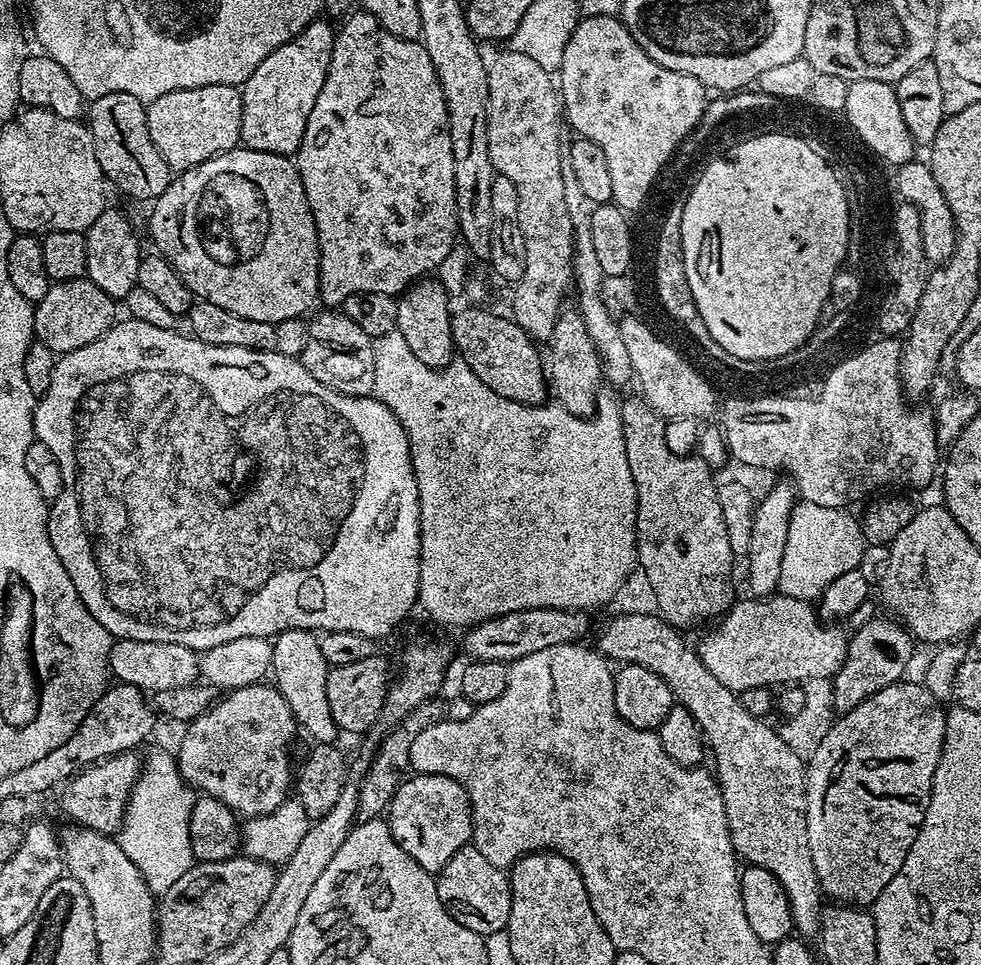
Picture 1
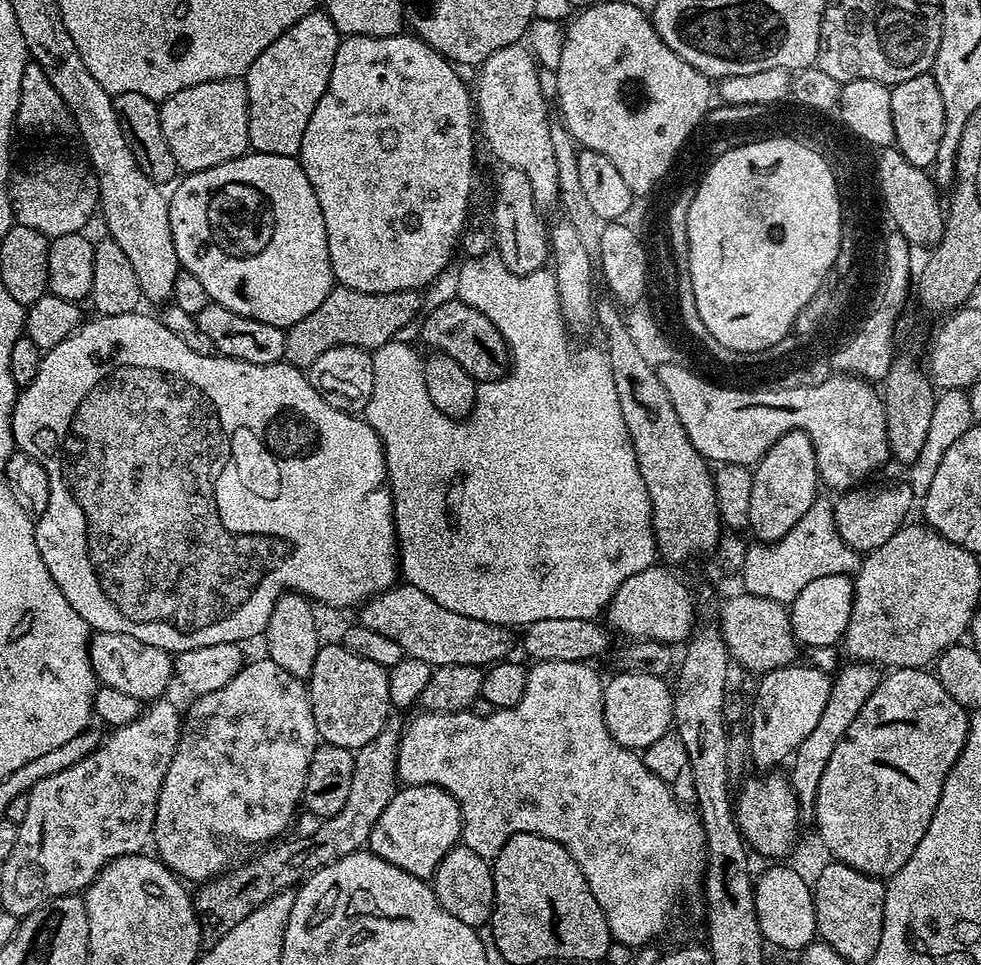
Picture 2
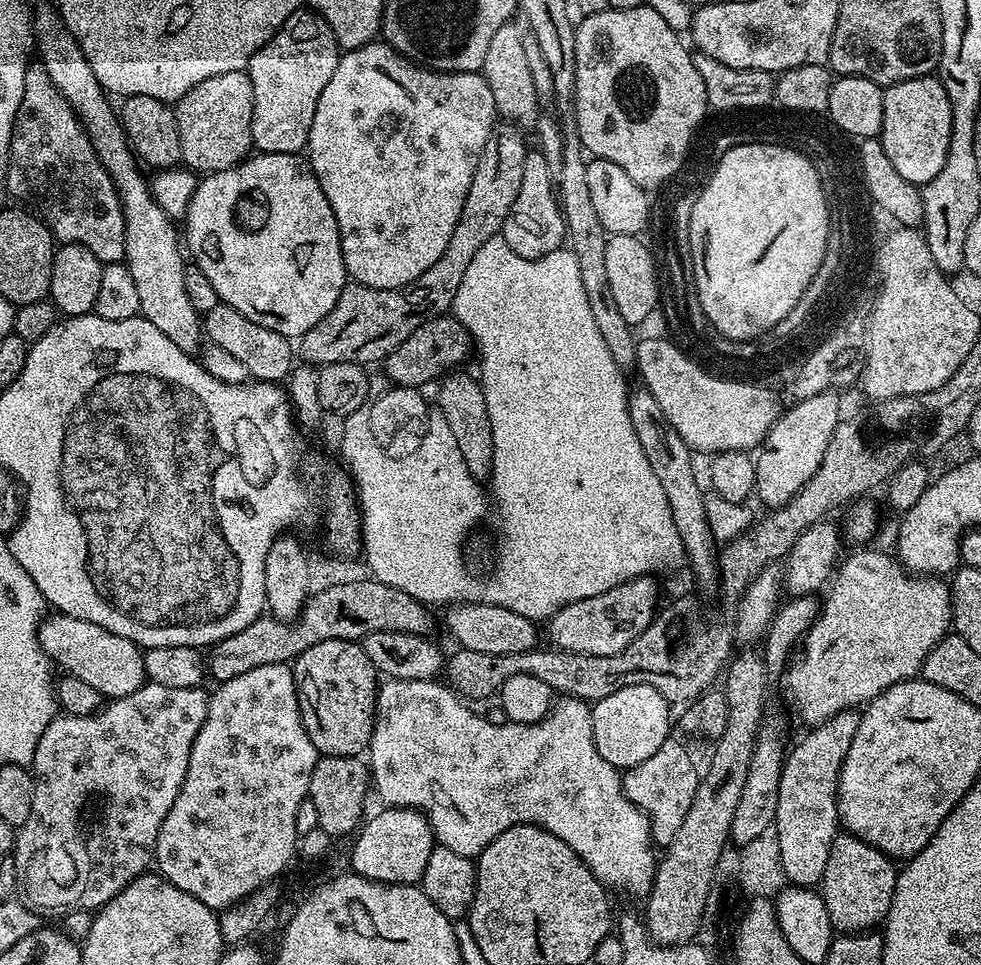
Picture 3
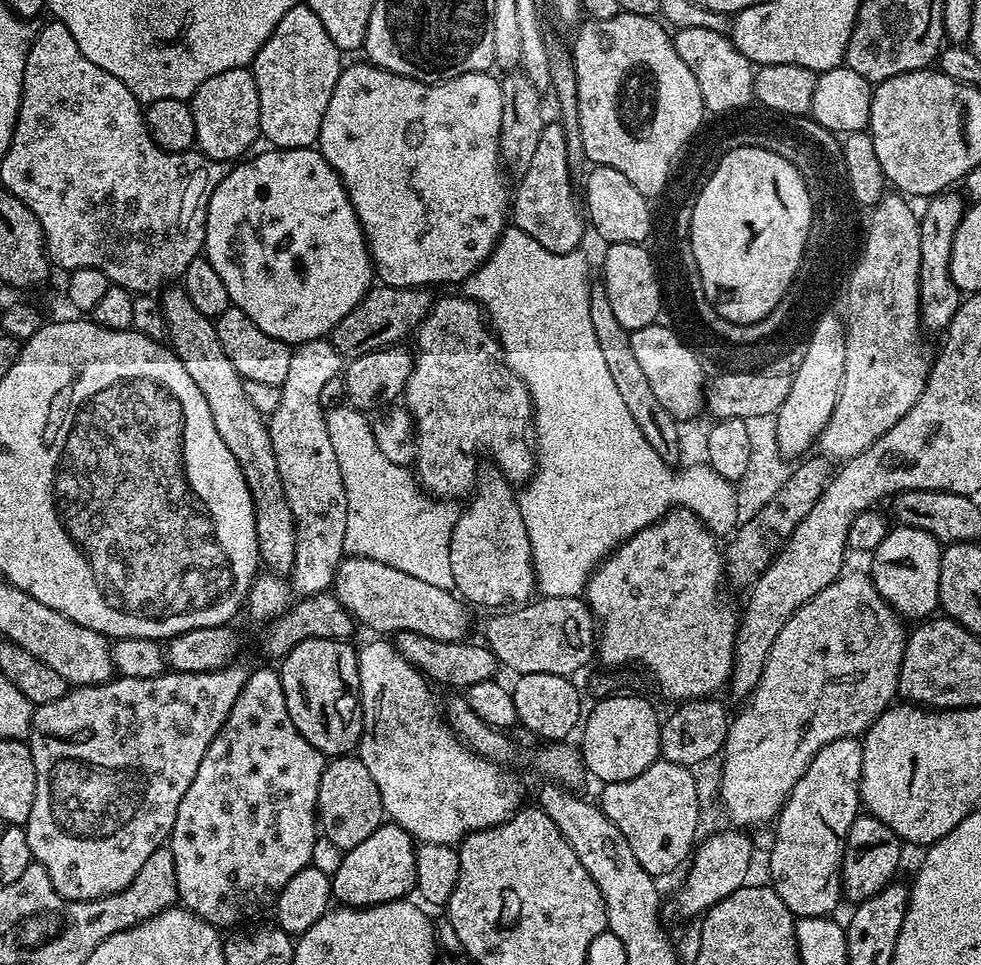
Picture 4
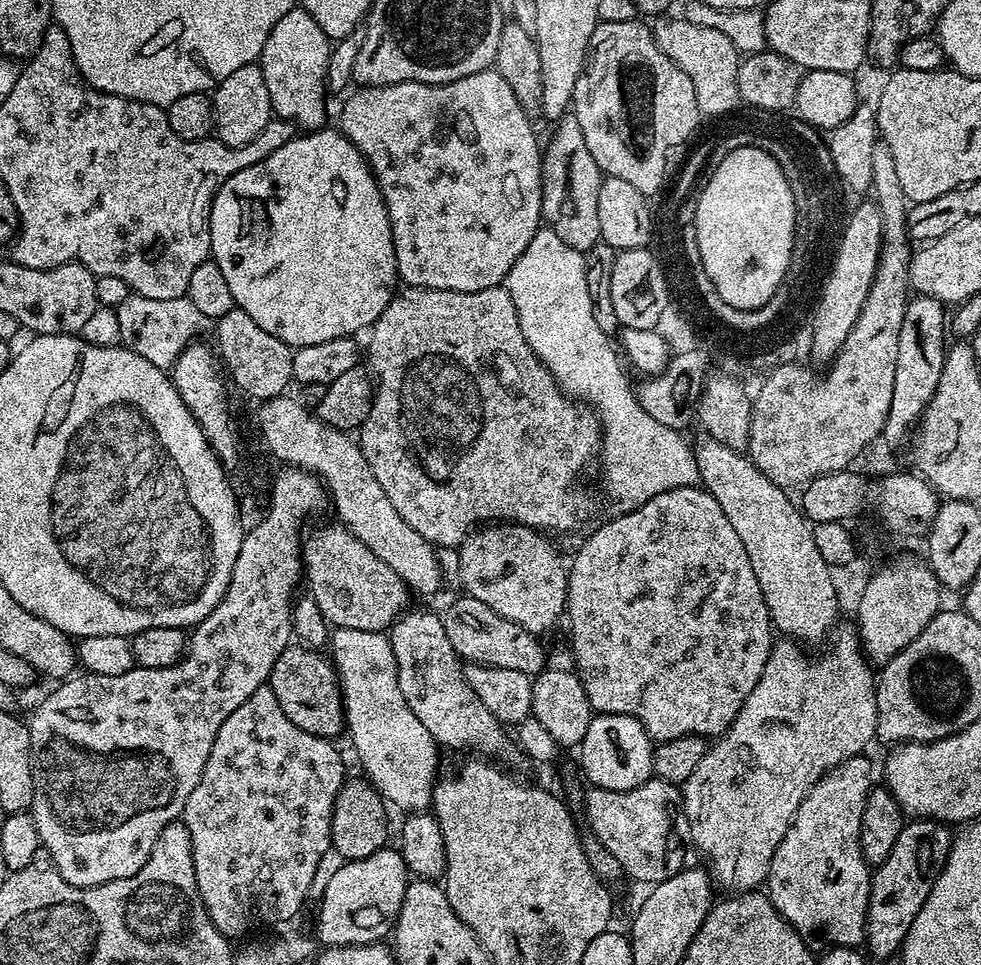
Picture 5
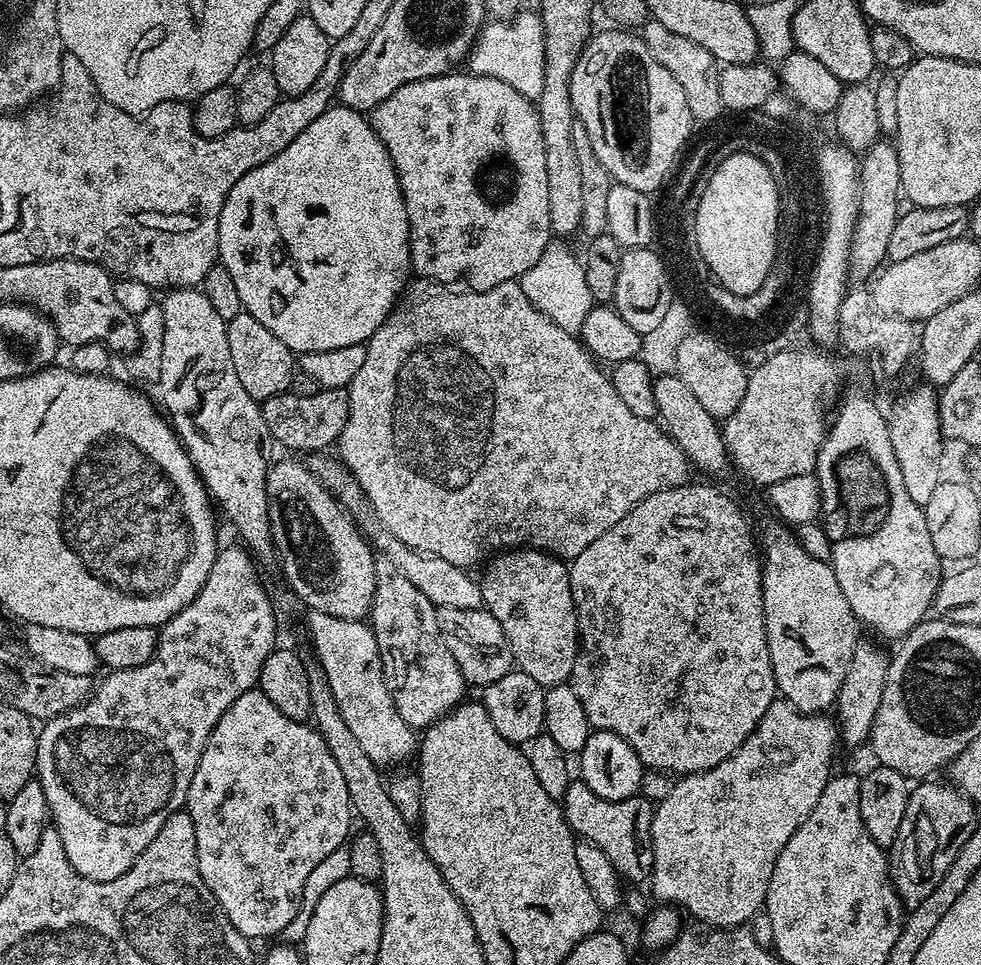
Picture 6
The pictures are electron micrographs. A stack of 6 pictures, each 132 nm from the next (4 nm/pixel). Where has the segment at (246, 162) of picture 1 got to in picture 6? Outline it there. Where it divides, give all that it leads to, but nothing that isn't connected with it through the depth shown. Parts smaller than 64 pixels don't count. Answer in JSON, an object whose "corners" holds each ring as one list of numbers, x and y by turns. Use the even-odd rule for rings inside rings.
{"corners":[[333,106,325,110,322,118,310,122,282,154,274,154,270,162,262,162,254,170,242,174,238,182,234,182,234,190,225,198,218,226,218,242,220,243,219,263,234,278,234,286,238,289,240,307,248,312,270,334,287,346,294,354,317,352,318,350,338,350,342,346,364,344,384,324,384,320,396,307,405,288,413,275,412,259,410,258,410,222,406,218,406,202,402,194,402,186,398,182,398,174,394,170,394,162,386,150,386,146,373,130,369,117,352,108]]}

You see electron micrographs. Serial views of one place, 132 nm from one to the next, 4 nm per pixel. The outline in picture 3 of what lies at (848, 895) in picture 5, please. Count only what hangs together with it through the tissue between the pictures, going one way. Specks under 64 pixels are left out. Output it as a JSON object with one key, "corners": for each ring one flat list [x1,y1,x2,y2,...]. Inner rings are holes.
{"corners":[[856,710,834,714,834,718,809,727,805,731,808,733,793,748,790,748,784,757,781,781,778,783,778,808,774,825,777,828,778,847,781,851,781,866,785,881,789,885,812,888,819,885,824,876,830,846,841,827,838,802,836,801,838,778,842,770,842,762,846,758,847,751,850,750,850,742,854,742,854,734,858,734,859,721,860,712]]}

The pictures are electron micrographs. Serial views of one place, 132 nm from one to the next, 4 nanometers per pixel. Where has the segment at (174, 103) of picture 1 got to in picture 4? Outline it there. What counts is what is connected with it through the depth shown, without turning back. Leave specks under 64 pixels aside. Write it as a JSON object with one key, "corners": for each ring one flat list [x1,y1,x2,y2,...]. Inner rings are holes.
{"corners":[[248,68,222,70,222,74,206,78,192,95,190,107,196,131,195,147,212,160,239,161,245,155,243,152,261,139,258,86]]}

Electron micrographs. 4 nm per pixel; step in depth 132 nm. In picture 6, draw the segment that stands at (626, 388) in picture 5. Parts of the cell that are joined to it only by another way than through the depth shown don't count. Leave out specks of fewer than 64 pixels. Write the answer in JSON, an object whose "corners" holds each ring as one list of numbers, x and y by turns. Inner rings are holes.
{"corners":[[559,243,549,244,542,258,538,258,538,262,534,262,530,270,526,270,526,274,520,277,518,283,526,298,530,298,530,302,539,312,546,314,558,326,562,326,562,330,576,334,579,333,586,314,590,314,594,301,590,286,586,286,581,257,577,253,575,256,570,249,563,248]]}

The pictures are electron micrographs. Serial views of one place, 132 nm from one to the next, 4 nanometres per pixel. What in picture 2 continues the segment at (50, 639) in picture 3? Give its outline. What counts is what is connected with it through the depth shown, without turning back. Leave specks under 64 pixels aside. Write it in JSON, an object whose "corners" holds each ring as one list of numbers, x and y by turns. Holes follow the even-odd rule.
{"corners":[[96,632,91,637,88,646,88,657,92,663,92,669,97,681,105,688,113,688,122,694,130,694,130,698,138,698,141,702,151,702,161,699,168,688,168,683,174,680,174,656,165,648,150,646,130,634,118,634,117,632]]}

